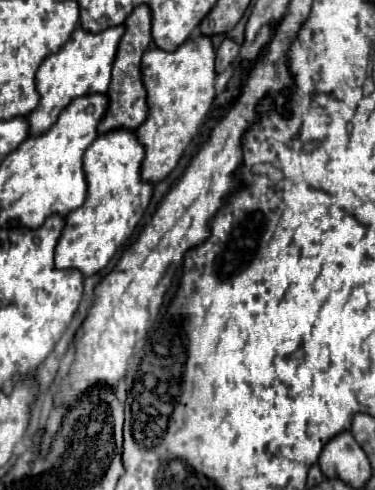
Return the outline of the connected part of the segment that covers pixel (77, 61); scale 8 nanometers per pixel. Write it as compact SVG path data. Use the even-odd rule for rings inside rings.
M77 27L71 39L61 47L61 51L49 55L35 75L35 87L39 93L39 105L27 115L29 135L43 135L59 117L59 113L77 97L89 93L107 93L111 81L111 63L115 61L115 47L123 35L123 27L109 27L101 33L89 33Z

